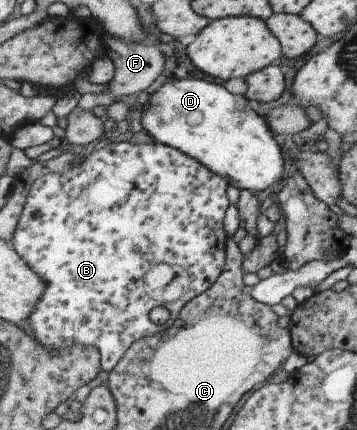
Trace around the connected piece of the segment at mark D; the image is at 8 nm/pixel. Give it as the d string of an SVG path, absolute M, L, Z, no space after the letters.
M172 77L150 95L146 106L140 111L141 124L154 141L180 149L184 154L199 160L212 172L224 176L230 185L240 191L246 189L255 193L258 190L266 190L284 174L284 152L265 117L256 114L248 101L246 96L228 92L223 84L202 78Z

